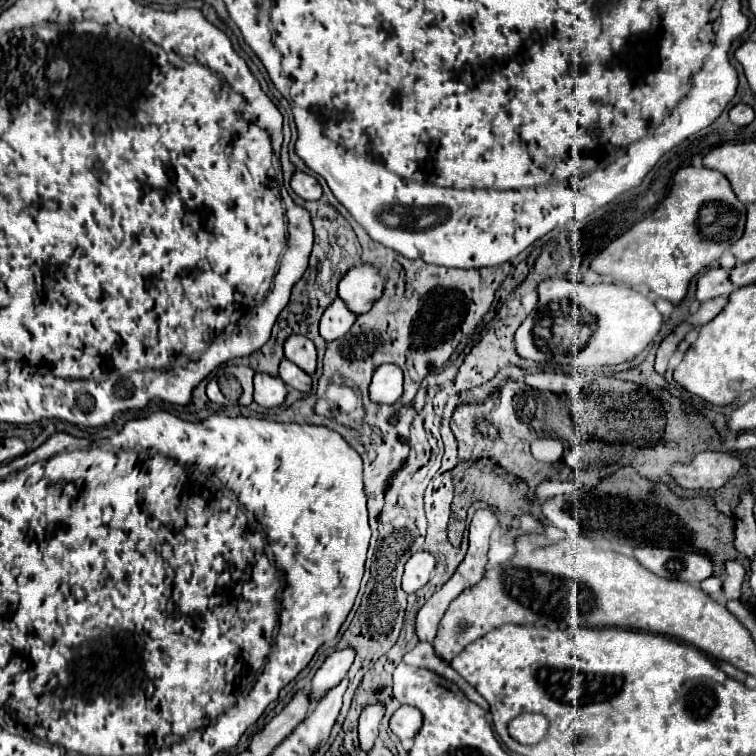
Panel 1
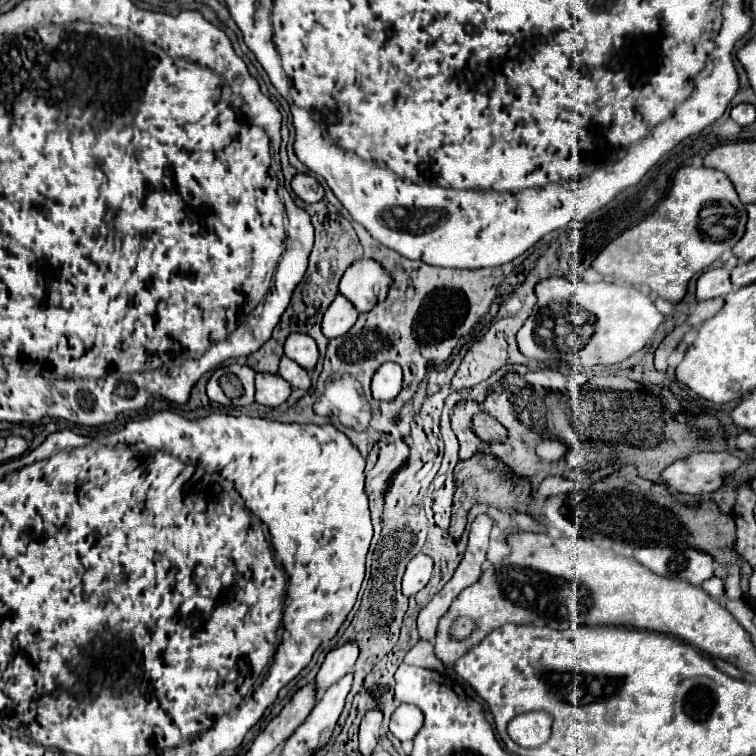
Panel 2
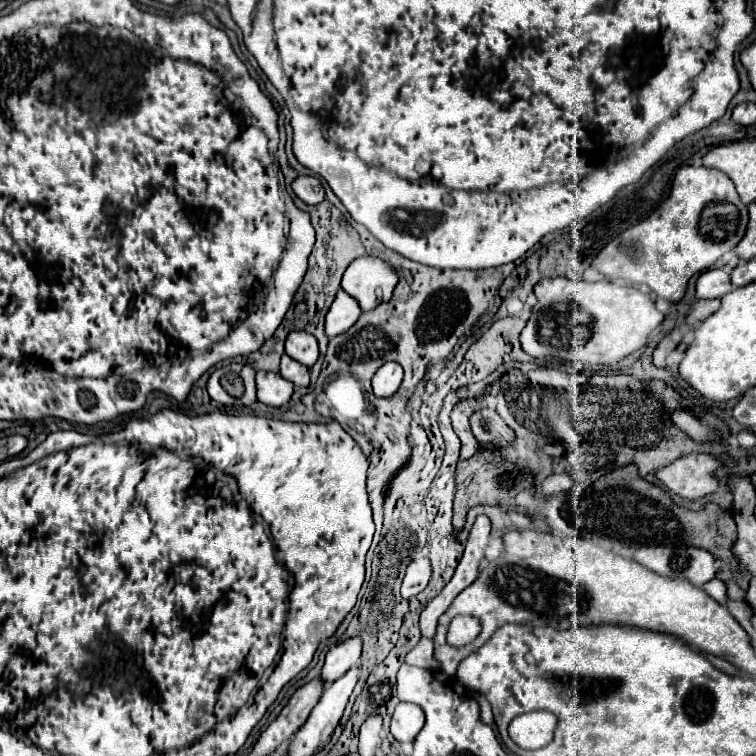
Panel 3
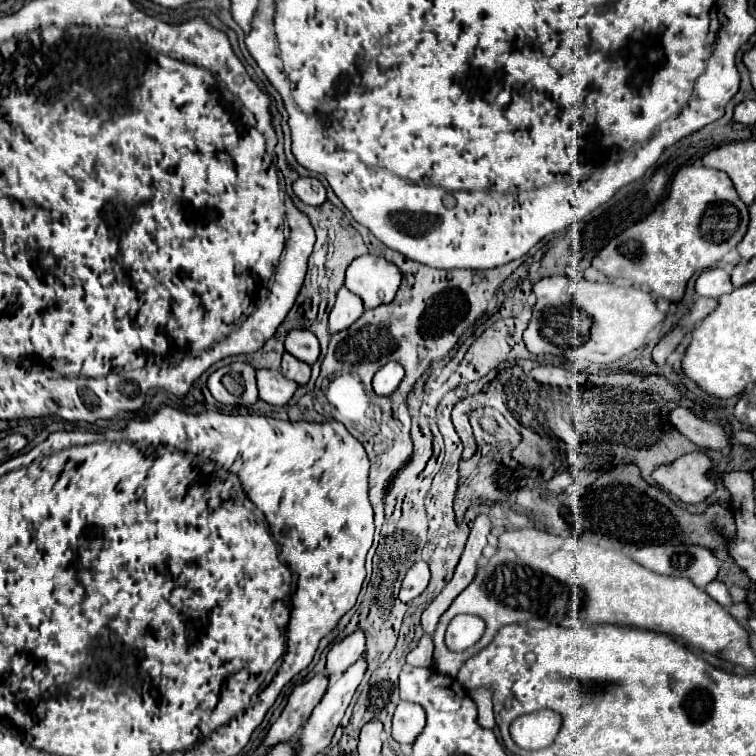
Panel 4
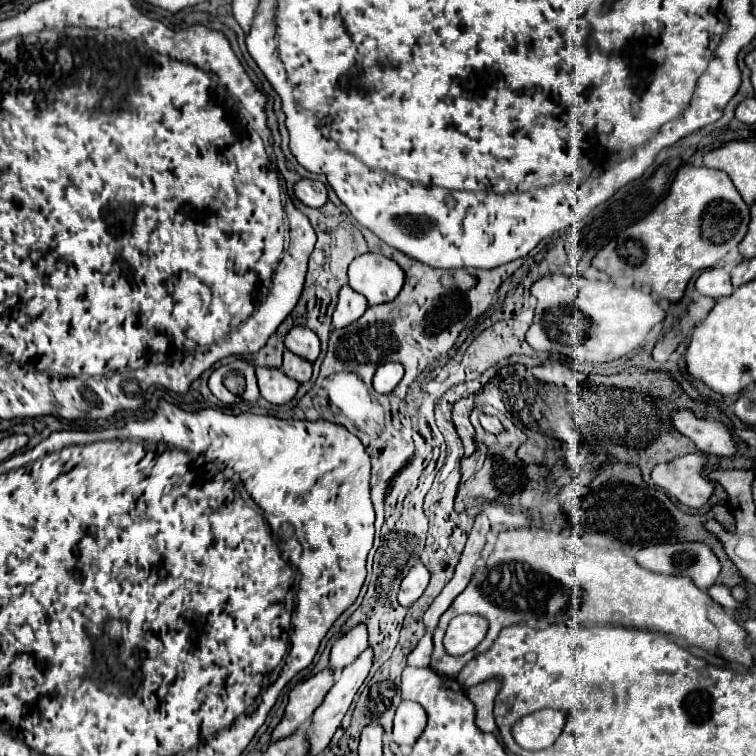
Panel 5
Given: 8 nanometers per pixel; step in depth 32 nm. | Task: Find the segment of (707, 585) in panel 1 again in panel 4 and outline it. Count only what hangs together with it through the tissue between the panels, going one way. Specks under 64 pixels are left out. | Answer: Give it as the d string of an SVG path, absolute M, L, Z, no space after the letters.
M712 582L712 584L708 584L706 588L704 588L718 604L722 604L722 606L726 606L726 608L730 608L734 602L732 602L732 598L730 598L730 594L728 594L728 588L722 584L722 582Z

